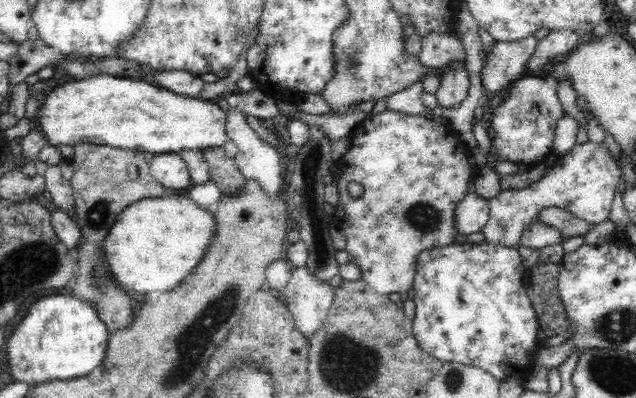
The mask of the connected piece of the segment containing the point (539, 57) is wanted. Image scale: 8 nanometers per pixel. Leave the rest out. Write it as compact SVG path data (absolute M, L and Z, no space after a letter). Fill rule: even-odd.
M562 31L550 33L546 39L542 39L536 45L532 57L526 63L524 77L534 75L534 73L542 73L546 69L546 65L554 65L560 55L566 55L576 45L578 45L578 37L574 33L566 33L566 31L564 33Z

